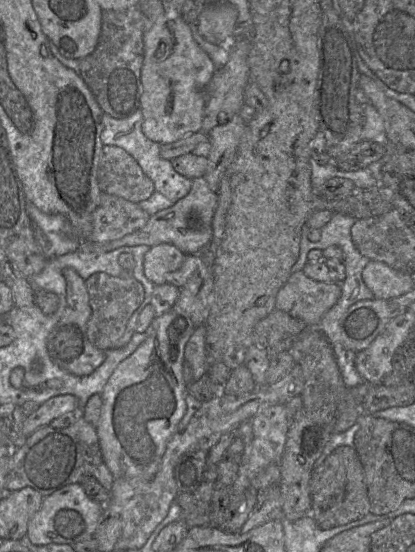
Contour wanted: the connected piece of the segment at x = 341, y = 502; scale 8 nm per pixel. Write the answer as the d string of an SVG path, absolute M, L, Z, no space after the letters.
M340 446L316 467L310 479L311 515L322 530L359 520L370 513L363 465L354 447Z

